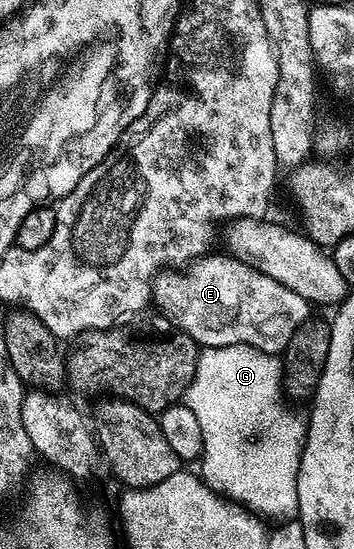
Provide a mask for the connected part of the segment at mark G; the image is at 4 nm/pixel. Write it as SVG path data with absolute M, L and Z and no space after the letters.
M235 344L204 348L197 355L191 385L182 398L187 408L198 414L198 426L202 426L204 455L199 461L198 472L204 483L268 522L295 521L300 514L298 466L302 462L308 425L305 417L284 405L284 396L286 383L281 357L251 348L249 344Z

